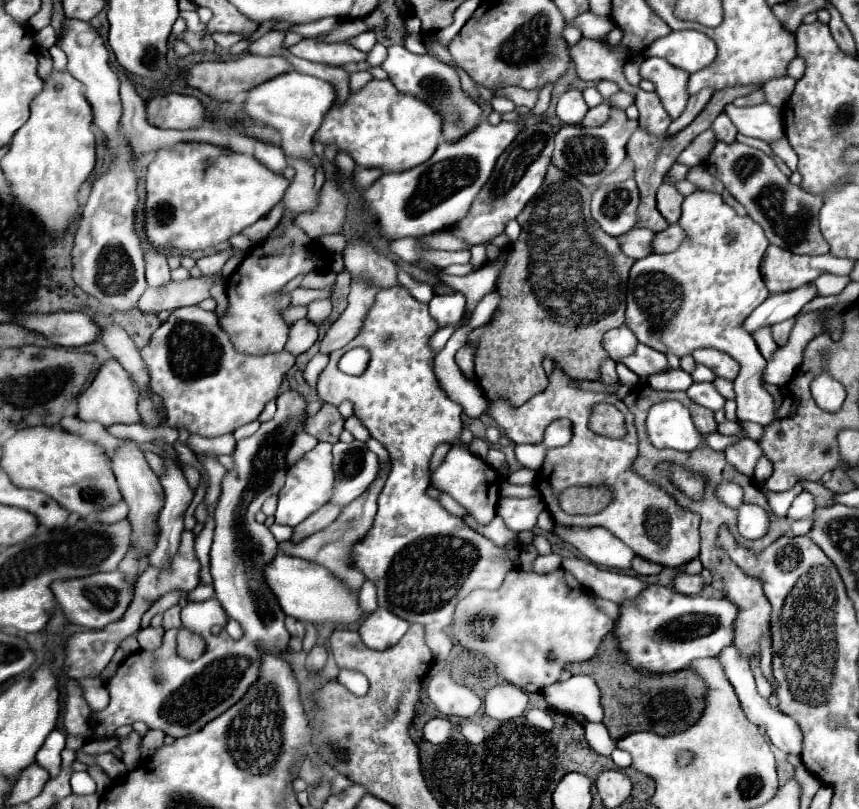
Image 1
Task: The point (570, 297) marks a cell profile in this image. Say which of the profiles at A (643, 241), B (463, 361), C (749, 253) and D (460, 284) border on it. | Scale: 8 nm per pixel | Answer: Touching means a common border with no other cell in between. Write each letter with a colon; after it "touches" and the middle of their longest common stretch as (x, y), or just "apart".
A: touches (623, 250)
B: touches (473, 357)
C: touches (625, 293)
D: touches (501, 269)

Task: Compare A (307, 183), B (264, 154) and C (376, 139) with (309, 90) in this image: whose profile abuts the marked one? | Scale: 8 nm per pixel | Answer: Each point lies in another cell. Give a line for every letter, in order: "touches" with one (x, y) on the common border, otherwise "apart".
A: touches (300, 159)
B: touches (282, 149)
C: touches (324, 116)

